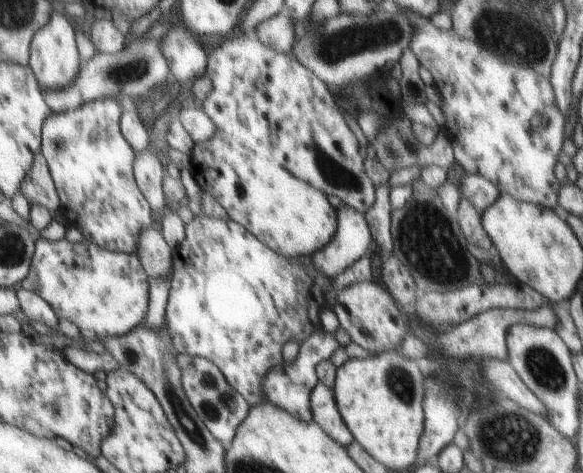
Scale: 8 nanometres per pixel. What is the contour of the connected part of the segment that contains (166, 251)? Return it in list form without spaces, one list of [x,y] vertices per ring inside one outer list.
[[[158,225],[142,229],[136,254],[150,278],[172,273],[174,249],[168,245]]]

